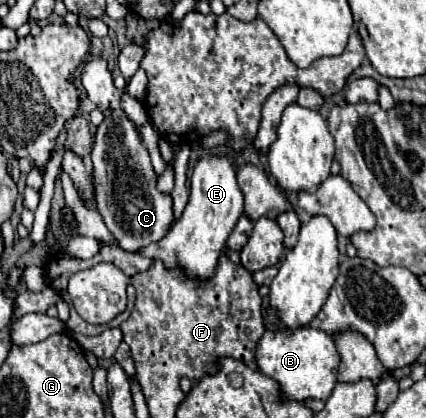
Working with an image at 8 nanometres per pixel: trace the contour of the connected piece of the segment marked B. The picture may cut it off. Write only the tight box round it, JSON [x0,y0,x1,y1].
[257,325,339,401]

